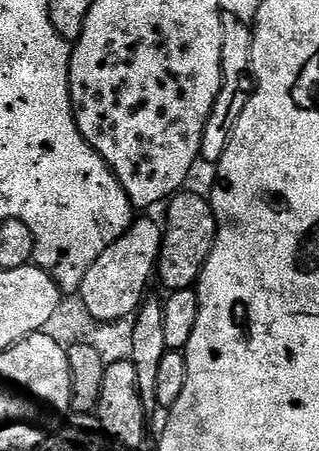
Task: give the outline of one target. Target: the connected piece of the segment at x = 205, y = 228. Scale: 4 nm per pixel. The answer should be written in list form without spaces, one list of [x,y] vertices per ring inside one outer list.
[[[179,191],[170,198],[164,220],[162,246],[156,266],[157,280],[167,285],[167,290],[188,289],[198,284],[204,263],[214,246],[214,236],[218,234],[218,221],[209,200],[198,193]]]

